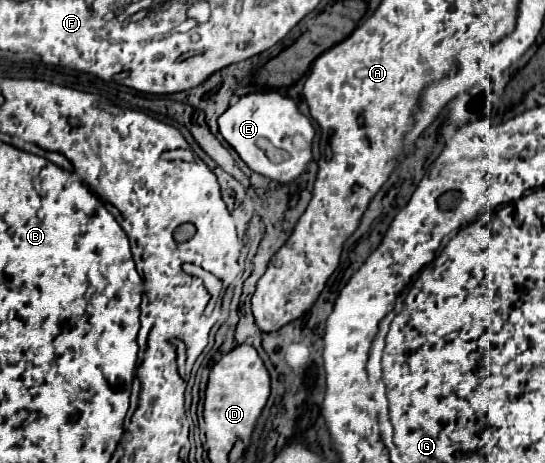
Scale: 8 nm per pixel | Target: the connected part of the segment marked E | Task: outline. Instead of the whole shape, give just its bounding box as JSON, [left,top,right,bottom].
[219,91,315,185]

